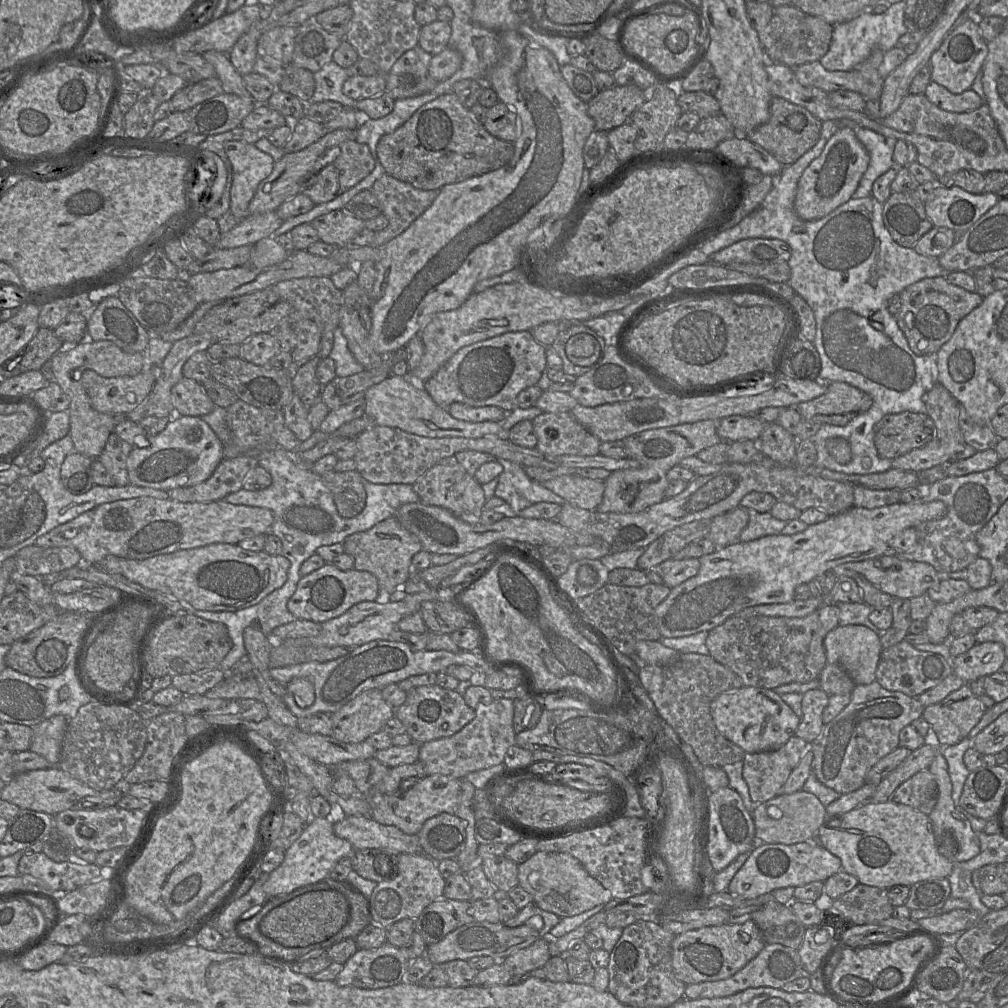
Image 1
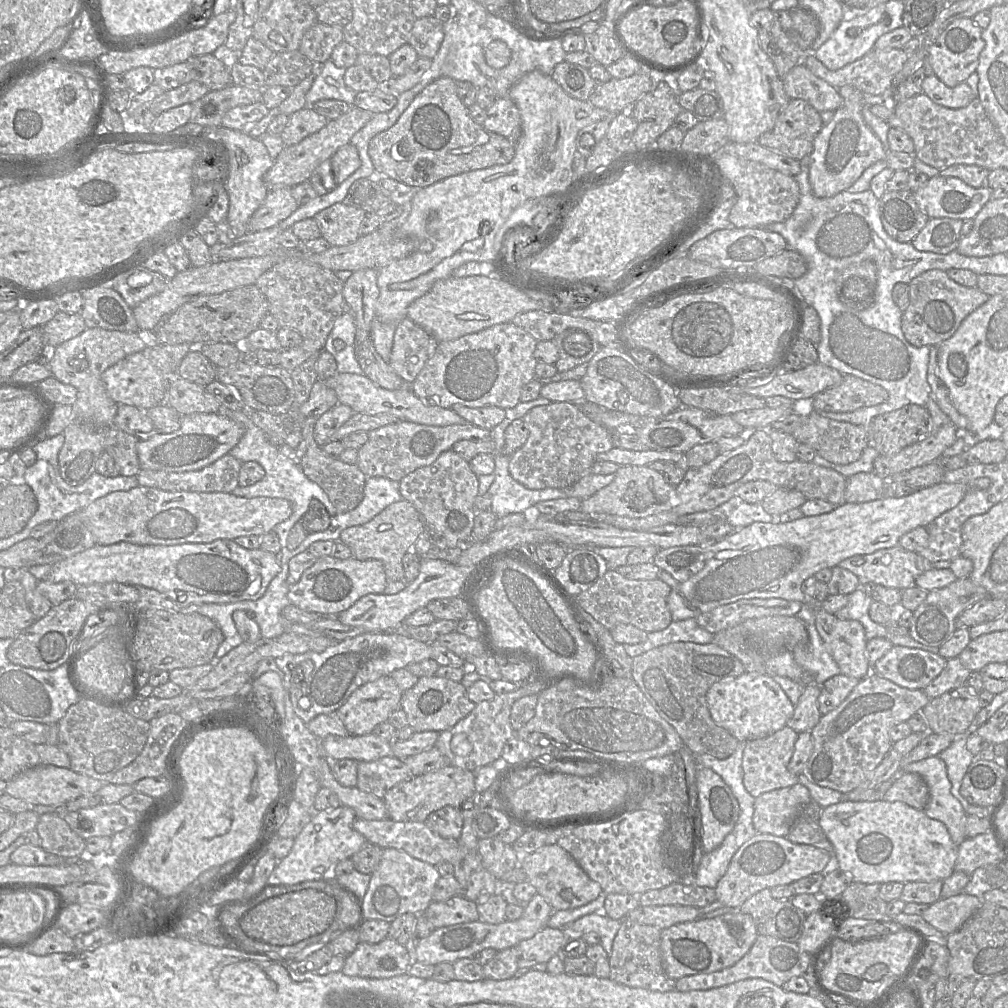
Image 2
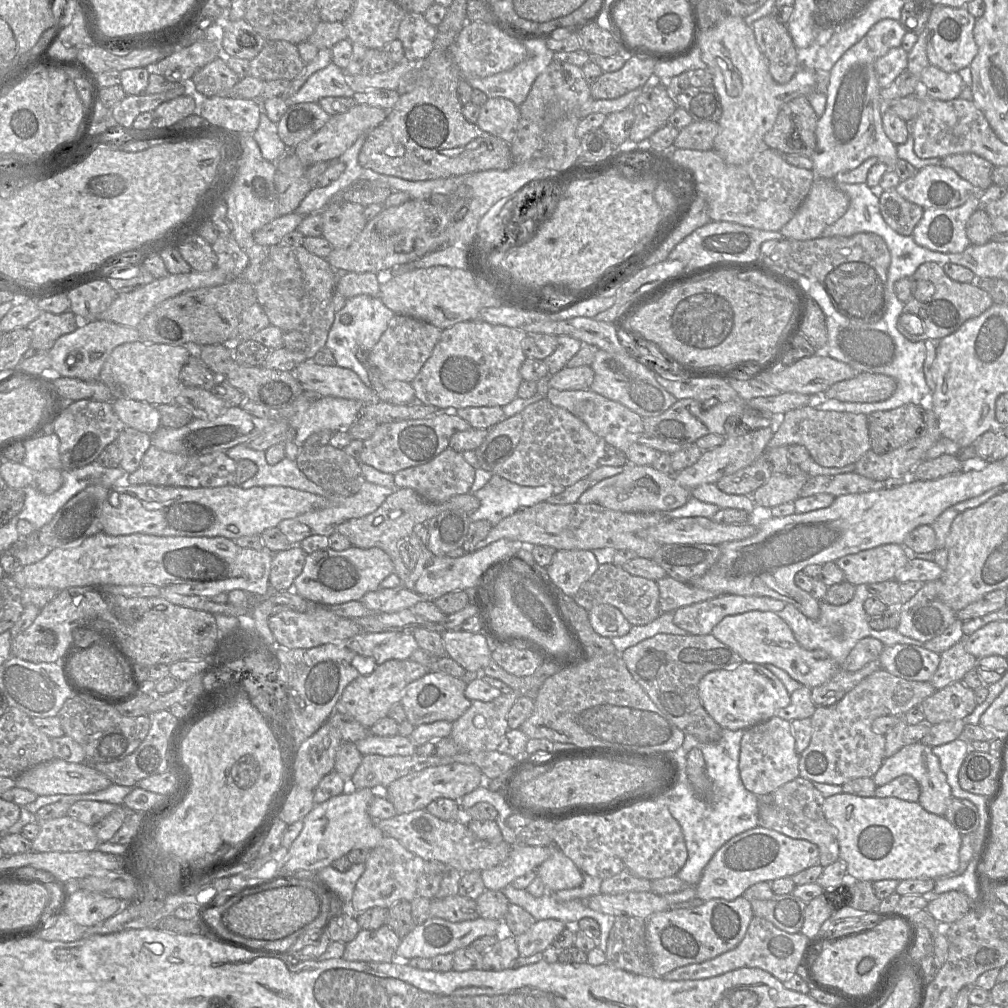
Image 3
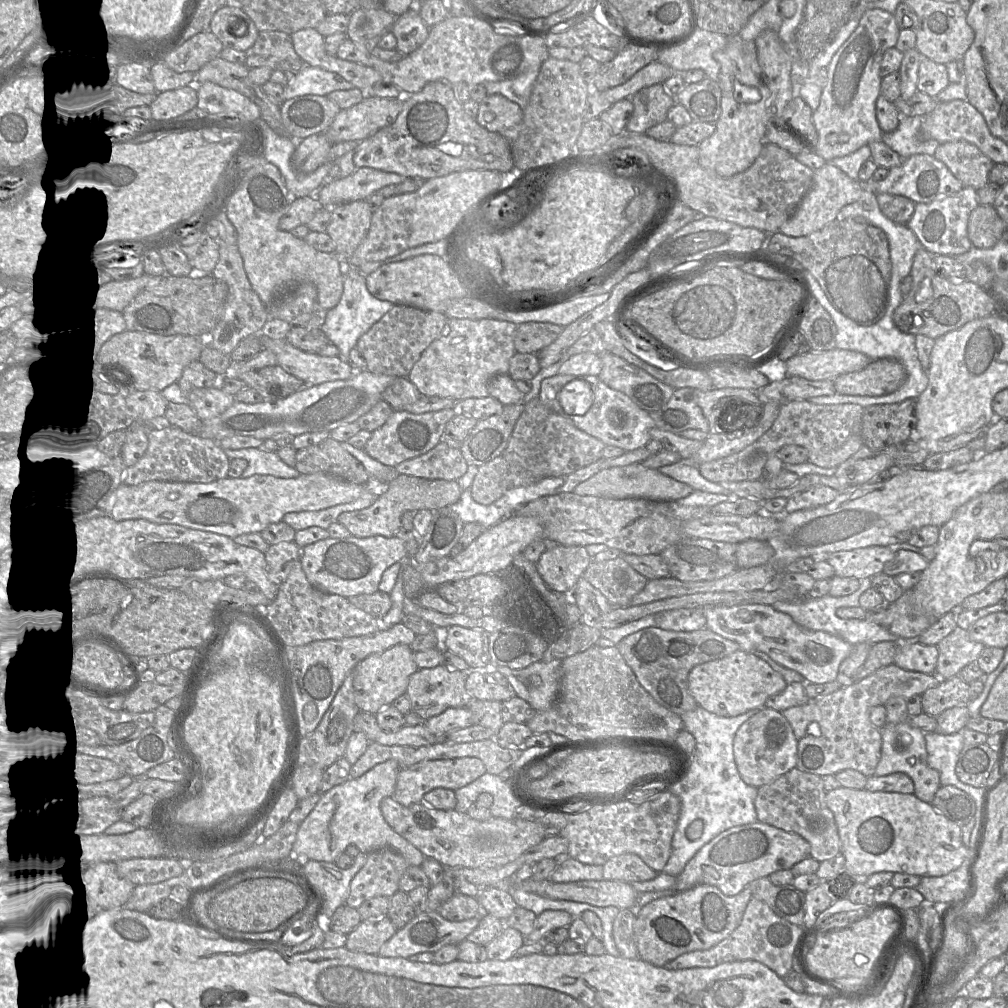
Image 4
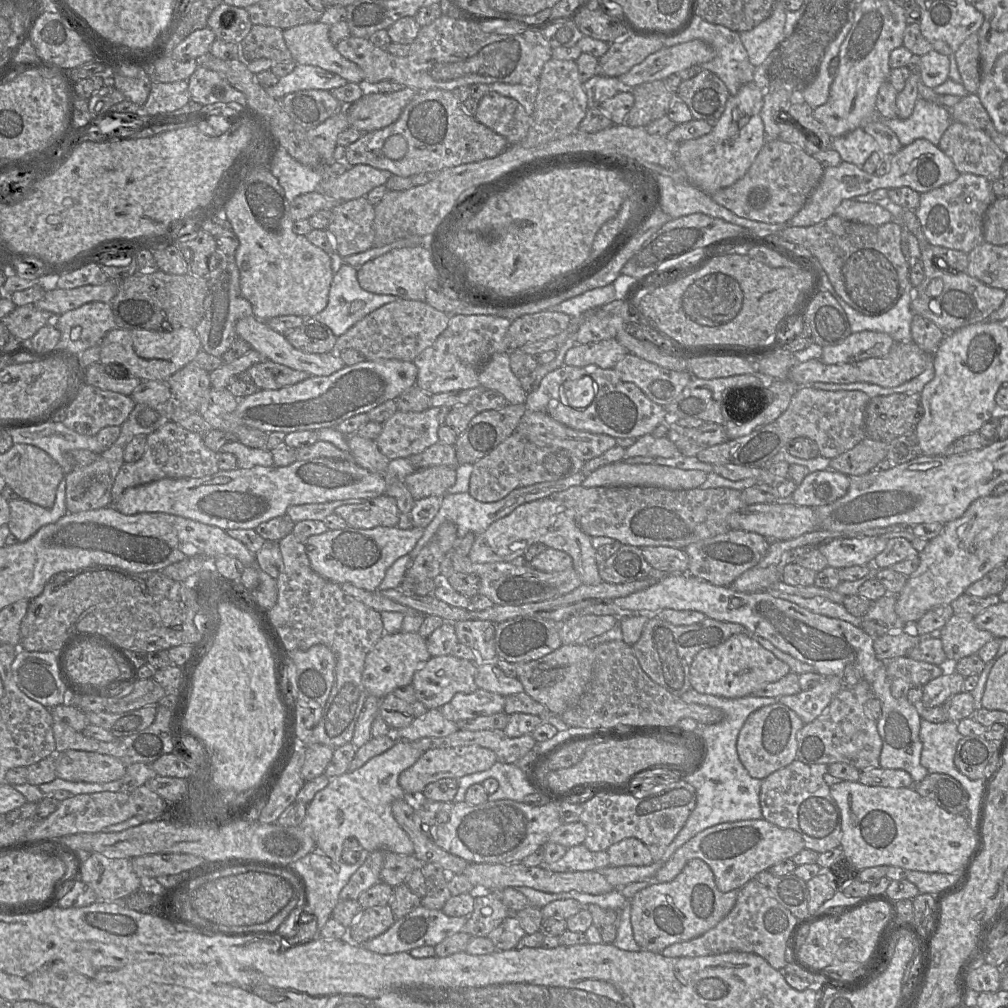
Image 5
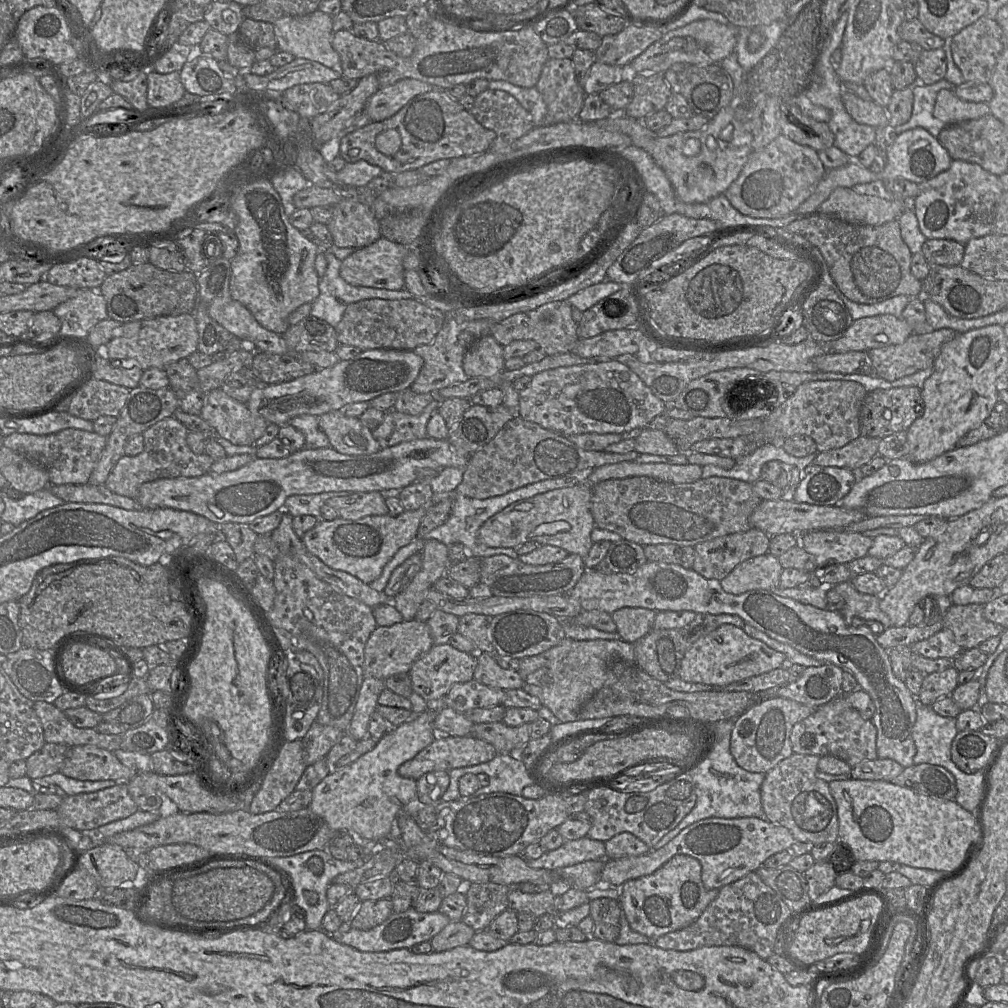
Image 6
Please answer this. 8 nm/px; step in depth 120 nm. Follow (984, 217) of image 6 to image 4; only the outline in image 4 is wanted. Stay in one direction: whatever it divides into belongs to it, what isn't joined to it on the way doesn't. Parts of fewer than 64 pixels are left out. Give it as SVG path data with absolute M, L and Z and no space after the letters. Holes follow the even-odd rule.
M965 187L955 195L931 203L917 203L908 227L914 232L923 248L934 255L957 256L968 252L973 244L968 236L970 214L980 205L978 191Z

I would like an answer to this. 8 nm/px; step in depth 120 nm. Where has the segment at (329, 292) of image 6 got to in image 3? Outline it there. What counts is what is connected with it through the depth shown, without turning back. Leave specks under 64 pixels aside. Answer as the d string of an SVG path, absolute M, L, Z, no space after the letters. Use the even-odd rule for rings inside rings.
M362 294L346 299L345 306L335 313L326 341L326 347L333 353L336 365L351 369L365 385L371 386L368 366L357 359L356 352L359 348L370 352L387 329L389 321L394 315L395 313L379 297Z

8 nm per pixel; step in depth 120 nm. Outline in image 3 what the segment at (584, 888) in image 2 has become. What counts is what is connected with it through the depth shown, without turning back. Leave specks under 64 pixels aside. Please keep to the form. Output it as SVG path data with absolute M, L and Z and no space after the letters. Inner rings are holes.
M554 844L549 858L537 868L537 876L545 884L545 894L580 887L583 883L581 870Z

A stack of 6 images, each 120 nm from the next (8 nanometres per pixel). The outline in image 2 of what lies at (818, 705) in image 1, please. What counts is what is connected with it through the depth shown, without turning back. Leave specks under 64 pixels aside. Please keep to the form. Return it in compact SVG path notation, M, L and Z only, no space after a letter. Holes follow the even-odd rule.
M816 684L805 685L794 708L793 716L787 722L788 727L797 733L812 731L822 716L818 706L820 692L821 686Z

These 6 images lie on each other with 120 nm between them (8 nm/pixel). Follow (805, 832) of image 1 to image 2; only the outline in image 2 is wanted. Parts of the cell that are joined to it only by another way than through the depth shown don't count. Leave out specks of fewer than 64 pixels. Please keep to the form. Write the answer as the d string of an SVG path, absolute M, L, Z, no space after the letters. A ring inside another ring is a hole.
M800 782L755 798L753 824L757 833L786 837L804 805L812 800Z

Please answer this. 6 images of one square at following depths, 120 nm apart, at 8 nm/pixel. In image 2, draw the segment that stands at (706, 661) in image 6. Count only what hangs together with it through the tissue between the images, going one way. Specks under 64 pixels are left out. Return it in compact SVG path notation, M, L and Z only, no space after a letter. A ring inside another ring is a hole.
M750 672L713 684L706 693L706 703L714 722L741 742L763 738L782 729L795 708L772 676Z

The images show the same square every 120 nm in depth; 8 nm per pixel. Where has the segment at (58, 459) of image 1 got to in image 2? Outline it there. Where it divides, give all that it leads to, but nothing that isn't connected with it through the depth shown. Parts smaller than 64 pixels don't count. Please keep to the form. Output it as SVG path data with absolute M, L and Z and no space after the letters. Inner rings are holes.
M61 433L40 440L32 448L37 455L37 460L32 466L26 468L21 481L33 490L39 506L38 510L30 518L25 528L31 528L32 530L33 527L39 523L60 521L66 516L82 510L96 499L106 496L111 492L128 491L139 485L136 476L118 475L116 477L105 477L97 471L81 485L68 485L61 477L58 467L58 454L63 443L64 435Z

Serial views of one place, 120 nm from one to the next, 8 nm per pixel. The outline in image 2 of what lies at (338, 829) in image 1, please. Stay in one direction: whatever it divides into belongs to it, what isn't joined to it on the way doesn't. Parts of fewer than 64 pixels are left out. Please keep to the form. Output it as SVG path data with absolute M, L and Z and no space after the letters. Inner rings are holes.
M356 818L353 822L353 828L362 834L368 843L375 844L382 849L394 848L404 851L412 857L434 866L443 861L454 865L454 863L461 860L461 849L458 839L442 838L424 822L400 822L391 818L383 820Z

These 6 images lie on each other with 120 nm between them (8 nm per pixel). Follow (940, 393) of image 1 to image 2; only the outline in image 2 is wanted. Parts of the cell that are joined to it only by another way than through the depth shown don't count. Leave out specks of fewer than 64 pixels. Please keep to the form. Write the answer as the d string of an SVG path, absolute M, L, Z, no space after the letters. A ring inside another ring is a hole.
M931 389L931 397L929 398L925 408L928 410L928 412L932 418L931 433L926 438L922 439L921 441L919 441L911 446L904 448L902 451L900 451L899 453L897 453L893 456L881 456L881 455L878 456L873 464L874 465L873 472L876 475L878 475L881 478L890 477L890 476L900 473L900 472L908 471L908 470L911 470L911 469L914 469L917 467L924 466L929 463L933 463L933 462L939 460L942 457L943 452L948 447L950 447L951 445L953 445L955 443L955 441L959 437L959 432L956 429L956 427L954 426L954 424L952 423L952 421L948 418L948 416L946 414L944 414L942 412L942 410L939 408L939 406L937 405L935 399L932 397L932 389Z

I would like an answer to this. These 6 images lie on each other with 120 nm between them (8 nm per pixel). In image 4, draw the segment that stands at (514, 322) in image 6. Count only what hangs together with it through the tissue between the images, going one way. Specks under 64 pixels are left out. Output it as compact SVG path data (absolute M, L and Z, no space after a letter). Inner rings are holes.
M524 322L517 326L514 346L519 353L537 353L555 341L563 331L562 326L550 322Z

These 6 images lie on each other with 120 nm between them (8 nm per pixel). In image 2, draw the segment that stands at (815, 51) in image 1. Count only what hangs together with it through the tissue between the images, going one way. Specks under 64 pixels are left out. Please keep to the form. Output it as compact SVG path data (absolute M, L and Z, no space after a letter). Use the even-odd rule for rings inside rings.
M796 7L789 11L791 27L787 31L790 40L801 50L808 50L819 35L820 24L809 10Z

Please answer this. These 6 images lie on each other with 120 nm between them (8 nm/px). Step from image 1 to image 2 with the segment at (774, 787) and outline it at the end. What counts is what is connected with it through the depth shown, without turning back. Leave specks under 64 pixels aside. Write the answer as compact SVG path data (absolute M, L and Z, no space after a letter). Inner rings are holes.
M786 725L766 737L746 742L742 760L743 783L754 798L765 792L789 787L799 782L799 776L788 770L797 737L798 733Z

